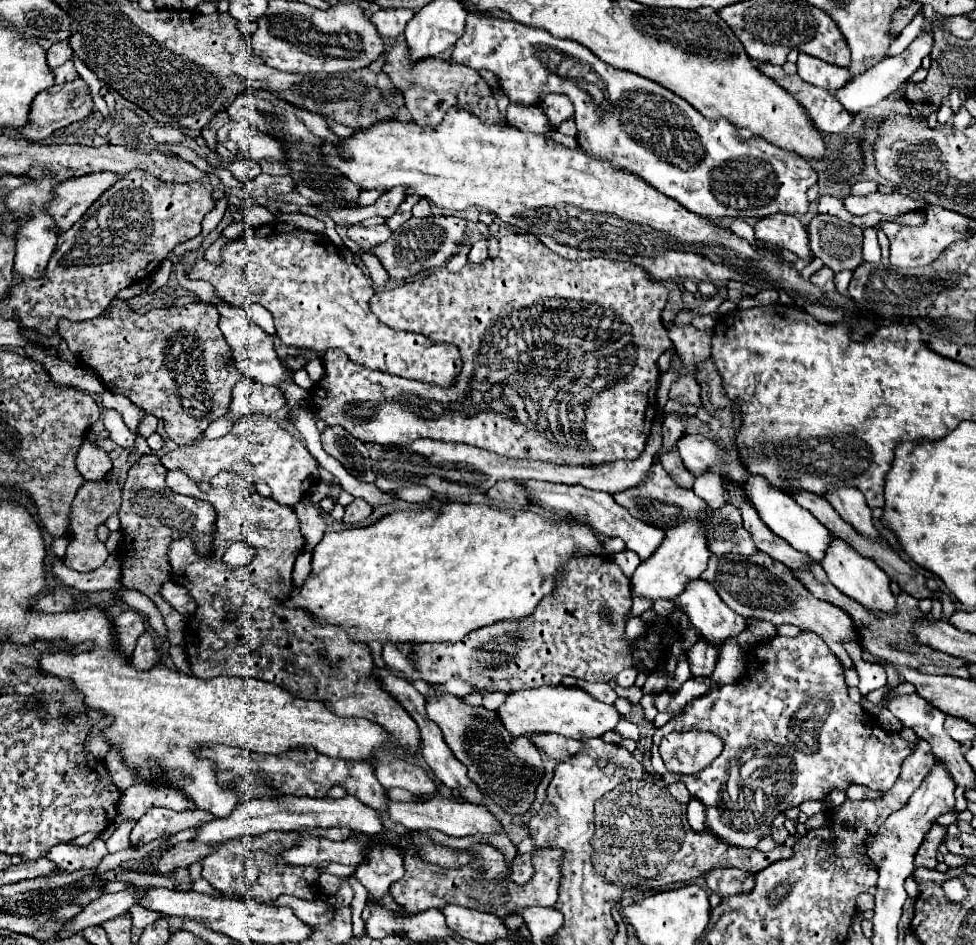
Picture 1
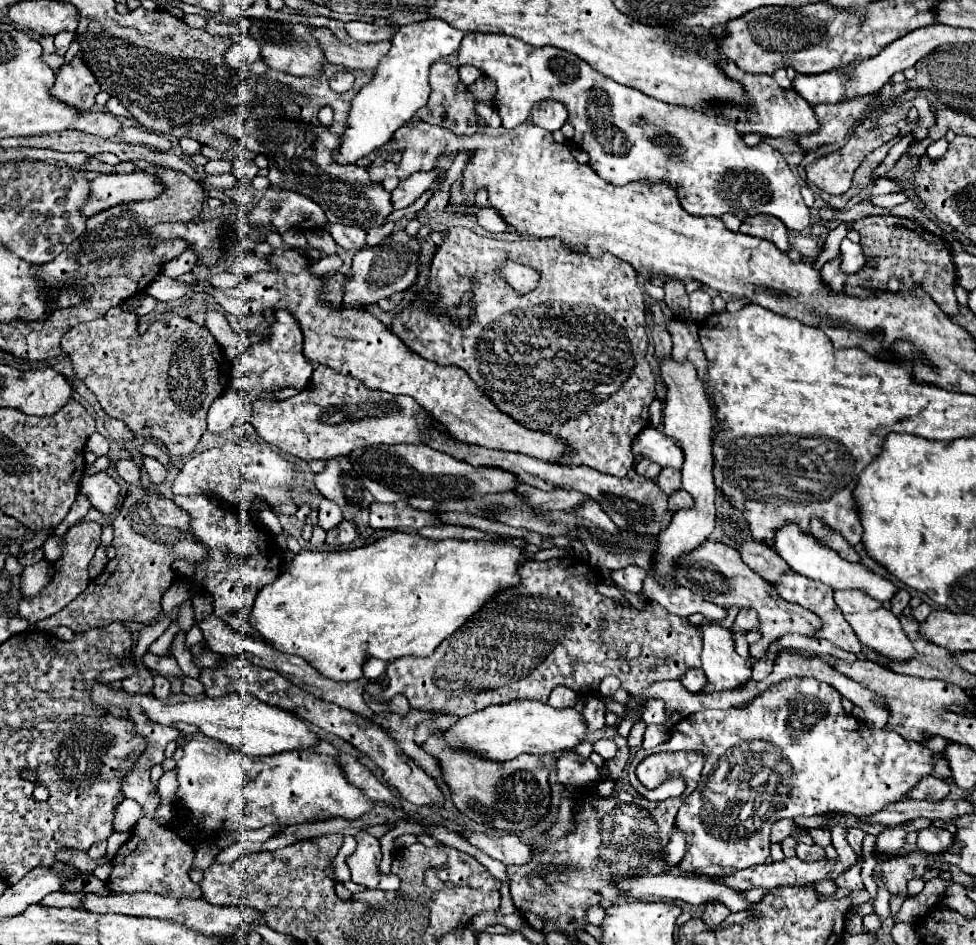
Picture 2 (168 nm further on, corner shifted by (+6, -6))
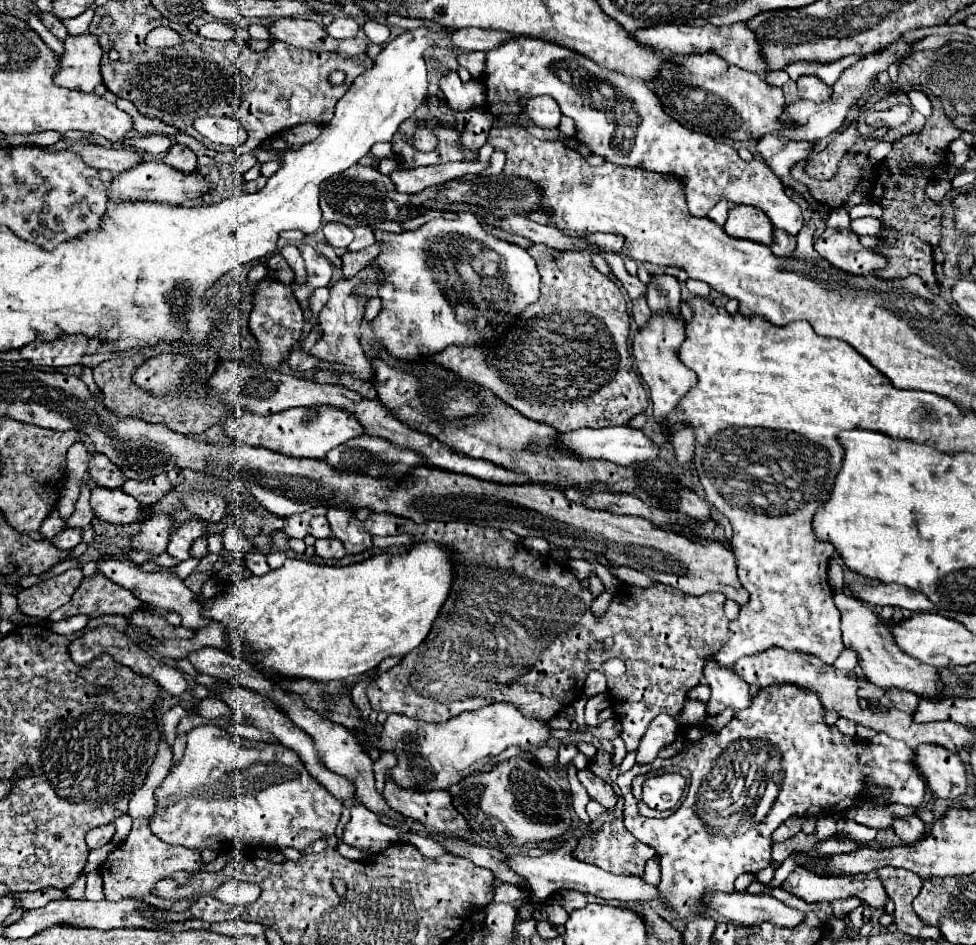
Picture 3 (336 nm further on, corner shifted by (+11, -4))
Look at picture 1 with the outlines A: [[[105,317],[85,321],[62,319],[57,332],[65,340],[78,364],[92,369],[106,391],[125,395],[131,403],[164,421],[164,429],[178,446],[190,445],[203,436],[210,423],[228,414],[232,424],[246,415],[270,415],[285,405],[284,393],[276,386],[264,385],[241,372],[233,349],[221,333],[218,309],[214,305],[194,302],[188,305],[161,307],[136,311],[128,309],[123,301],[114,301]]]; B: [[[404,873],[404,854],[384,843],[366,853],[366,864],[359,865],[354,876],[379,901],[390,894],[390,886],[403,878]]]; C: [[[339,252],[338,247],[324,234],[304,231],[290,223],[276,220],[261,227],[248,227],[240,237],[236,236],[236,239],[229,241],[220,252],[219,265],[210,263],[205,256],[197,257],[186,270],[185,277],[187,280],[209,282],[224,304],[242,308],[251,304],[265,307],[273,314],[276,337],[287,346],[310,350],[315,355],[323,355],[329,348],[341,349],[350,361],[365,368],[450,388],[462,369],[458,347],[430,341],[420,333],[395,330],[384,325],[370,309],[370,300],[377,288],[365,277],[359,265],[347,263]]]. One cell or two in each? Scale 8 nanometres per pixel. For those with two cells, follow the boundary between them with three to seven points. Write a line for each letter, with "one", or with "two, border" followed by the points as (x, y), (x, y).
A: two, border (247, 378), (241, 379), (232, 388), (231, 402), (227, 409), (228, 413)
B: one
C: one

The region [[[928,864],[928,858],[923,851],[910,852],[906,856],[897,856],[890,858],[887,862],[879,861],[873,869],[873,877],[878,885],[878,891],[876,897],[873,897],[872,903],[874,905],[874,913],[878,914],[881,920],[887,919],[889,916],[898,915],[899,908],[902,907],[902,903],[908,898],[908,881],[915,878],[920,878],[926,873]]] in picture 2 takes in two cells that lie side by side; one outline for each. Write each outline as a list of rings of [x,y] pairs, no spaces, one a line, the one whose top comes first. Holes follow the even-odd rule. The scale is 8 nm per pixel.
[[[916,849],[906,856],[899,855],[887,862],[879,861],[875,865],[872,876],[882,879],[883,885],[889,891],[891,916],[898,915],[899,908],[908,898],[908,881],[922,877],[926,873],[927,864],[927,855]]]
[[[875,878],[876,884],[878,885],[878,891],[876,897],[873,897],[872,903],[874,905],[874,913],[878,914],[881,920],[887,919],[891,916],[889,907],[890,894],[887,891],[885,885],[883,885],[882,879]]]

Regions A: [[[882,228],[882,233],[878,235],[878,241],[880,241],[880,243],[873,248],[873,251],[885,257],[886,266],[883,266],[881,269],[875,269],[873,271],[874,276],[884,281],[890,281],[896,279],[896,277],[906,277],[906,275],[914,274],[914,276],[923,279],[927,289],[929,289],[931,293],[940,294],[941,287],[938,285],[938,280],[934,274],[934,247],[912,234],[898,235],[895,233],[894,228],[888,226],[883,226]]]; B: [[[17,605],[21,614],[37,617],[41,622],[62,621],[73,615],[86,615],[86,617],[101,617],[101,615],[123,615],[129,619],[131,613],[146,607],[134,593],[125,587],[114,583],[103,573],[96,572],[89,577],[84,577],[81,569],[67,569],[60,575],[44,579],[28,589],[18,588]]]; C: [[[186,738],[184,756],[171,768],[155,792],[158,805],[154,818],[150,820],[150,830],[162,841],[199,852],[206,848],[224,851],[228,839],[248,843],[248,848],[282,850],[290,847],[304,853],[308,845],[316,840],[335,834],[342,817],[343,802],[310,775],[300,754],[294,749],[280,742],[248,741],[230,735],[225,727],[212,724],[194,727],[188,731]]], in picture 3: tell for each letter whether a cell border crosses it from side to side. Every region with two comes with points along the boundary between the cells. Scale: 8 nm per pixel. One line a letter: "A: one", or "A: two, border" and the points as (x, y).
A: one
B: two, border (84, 577), (71, 597), (47, 617), (48, 621)
C: one

